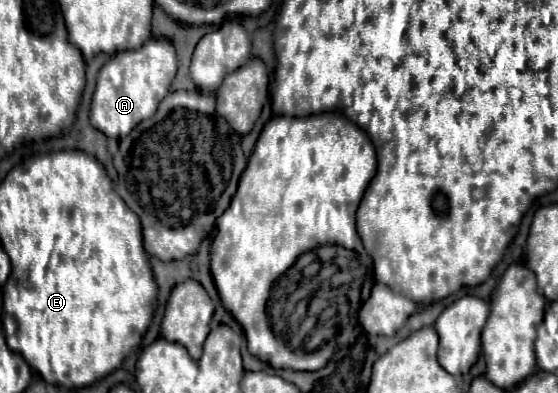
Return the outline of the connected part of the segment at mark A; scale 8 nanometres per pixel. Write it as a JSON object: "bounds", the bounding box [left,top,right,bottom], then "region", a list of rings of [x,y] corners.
{"bounds":[90,37,178,139],"region":[[[156,37],[146,41],[140,49],[116,53],[98,71],[96,89],[94,89],[92,105],[90,105],[90,125],[102,131],[106,137],[114,137],[114,139],[126,137],[138,123],[142,123],[142,119],[150,119],[150,115],[154,115],[154,111],[158,109],[158,103],[168,95],[170,83],[176,77],[176,61],[178,57],[176,57],[174,45],[168,39],[156,39]]]}

